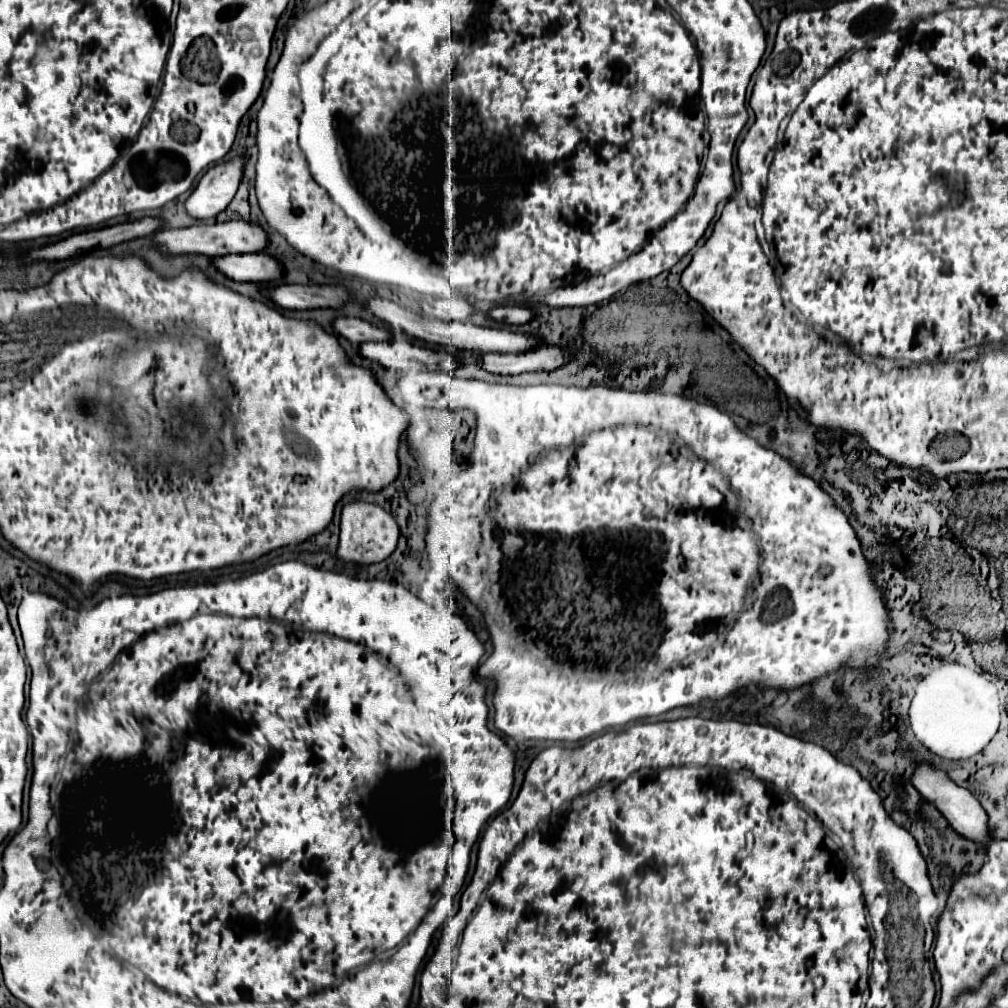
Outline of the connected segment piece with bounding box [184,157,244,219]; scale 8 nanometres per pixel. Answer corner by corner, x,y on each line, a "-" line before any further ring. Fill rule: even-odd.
236,157
228,163
218,163
210,167
192,195
186,199
186,213
192,219
210,219
222,213
228,203
234,199
234,193
240,185
244,159

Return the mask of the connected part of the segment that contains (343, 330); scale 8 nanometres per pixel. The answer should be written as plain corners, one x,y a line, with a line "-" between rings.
338,317
332,321
332,327
338,335
346,337
352,345
360,345
364,341
386,341
386,339
390,339
390,333
386,329
380,329
368,321
354,319
354,317

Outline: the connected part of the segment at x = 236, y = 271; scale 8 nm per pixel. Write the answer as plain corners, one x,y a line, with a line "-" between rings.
242,253
242,255
224,255
214,257
212,265
232,281
252,281
266,283
282,275
280,263
264,253

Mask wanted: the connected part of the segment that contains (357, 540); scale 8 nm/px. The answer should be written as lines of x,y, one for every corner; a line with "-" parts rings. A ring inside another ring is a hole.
348,501
342,507
342,521
340,521
340,545
338,545
338,557
344,561
356,561
356,563
378,563
384,561
398,543
400,537
400,529
396,519
384,511
380,505
376,503
368,503
368,501

